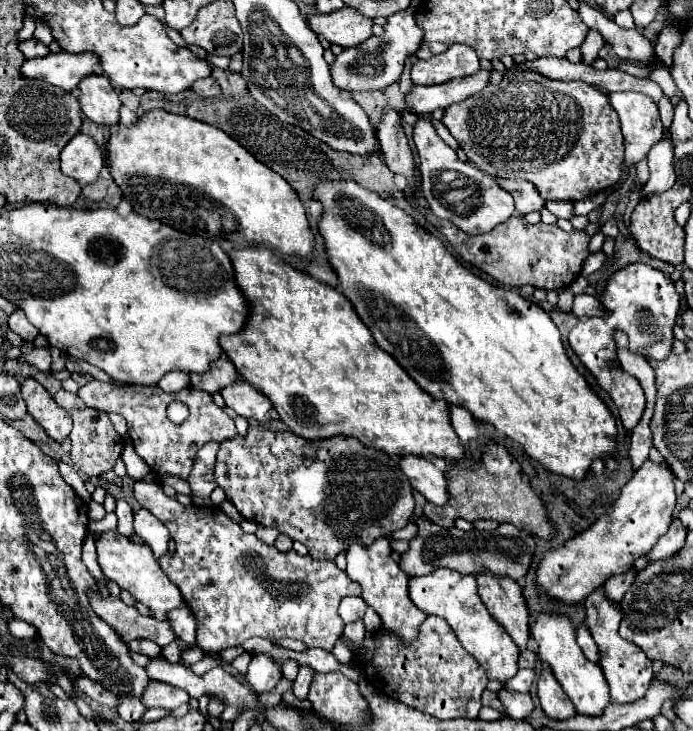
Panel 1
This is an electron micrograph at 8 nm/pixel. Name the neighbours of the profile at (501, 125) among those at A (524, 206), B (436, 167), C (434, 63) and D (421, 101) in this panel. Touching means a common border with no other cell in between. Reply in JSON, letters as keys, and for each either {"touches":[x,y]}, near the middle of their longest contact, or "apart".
{"A":{"touches":[527,181]},"B":{"touches":[481,169]},"C":"apart","D":{"touches":[468,97]}}

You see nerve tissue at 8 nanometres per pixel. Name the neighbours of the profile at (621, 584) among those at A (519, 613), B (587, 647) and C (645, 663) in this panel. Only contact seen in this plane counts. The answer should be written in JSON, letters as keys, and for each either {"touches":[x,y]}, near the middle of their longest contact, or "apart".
{"A":"apart","B":"apart","C":{"touches":[608,597]}}

